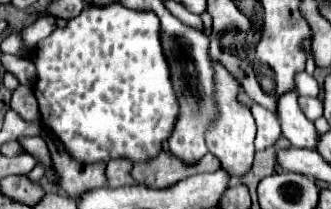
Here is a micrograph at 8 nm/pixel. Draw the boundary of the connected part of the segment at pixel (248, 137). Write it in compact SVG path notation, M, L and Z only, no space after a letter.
M212 61L212 69L214 69L212 99L214 99L214 107L216 107L216 117L208 125L206 145L208 145L208 151L220 159L222 169L226 169L232 177L242 177L252 167L252 159L254 159L254 135L256 135L254 117L252 117L250 109L238 101L240 83L236 83L236 79L232 79L228 69L224 69L220 65L220 61Z

